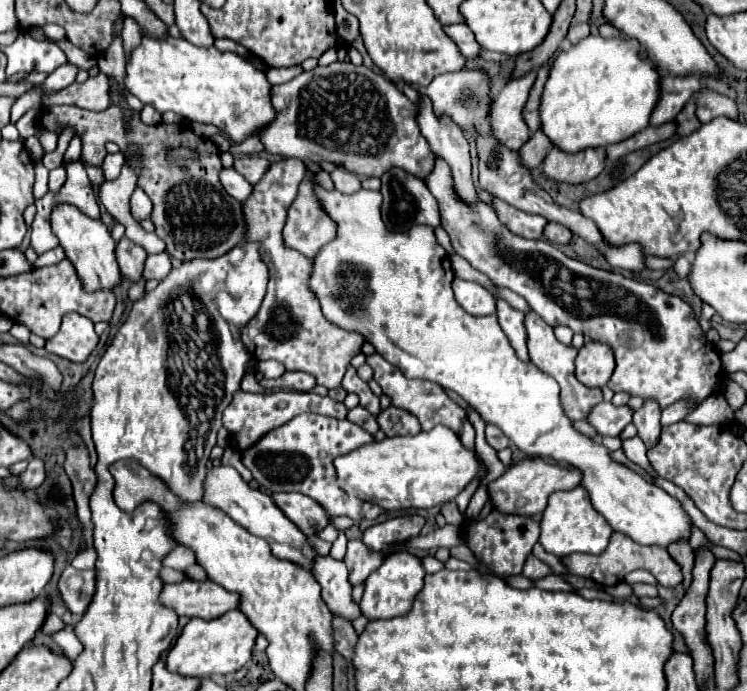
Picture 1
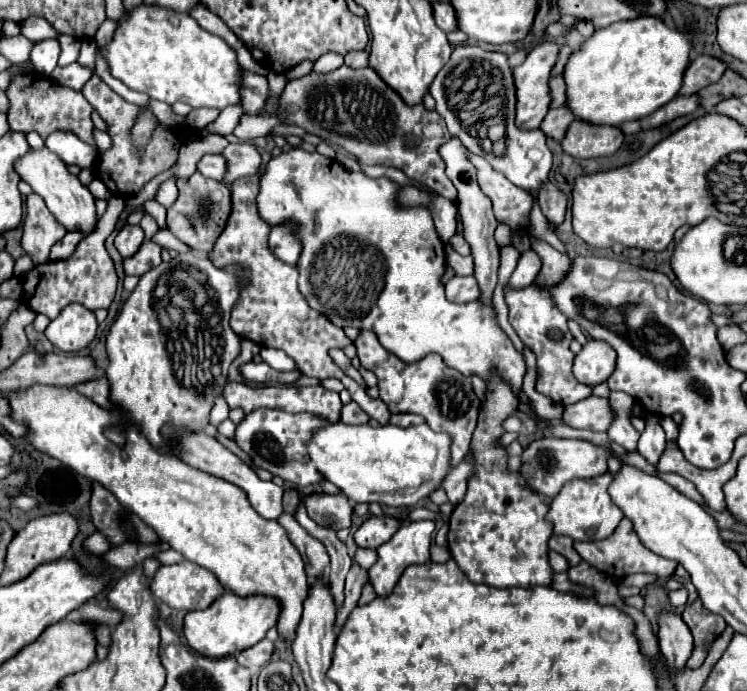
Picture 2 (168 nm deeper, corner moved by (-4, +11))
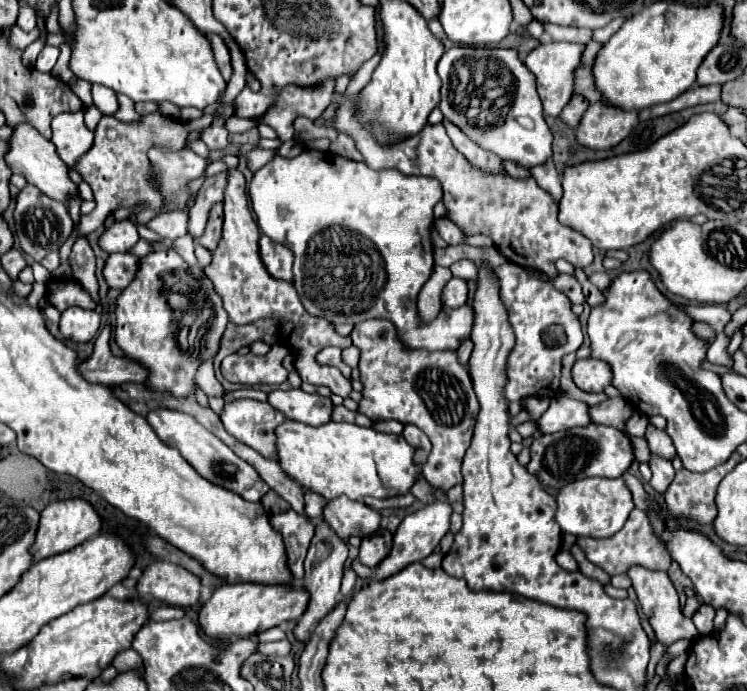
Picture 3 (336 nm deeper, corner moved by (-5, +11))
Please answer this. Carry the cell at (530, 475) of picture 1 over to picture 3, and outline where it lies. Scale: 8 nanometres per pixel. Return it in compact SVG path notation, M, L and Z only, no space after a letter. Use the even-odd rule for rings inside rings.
M588 424L586 428L568 428L554 434L544 434L532 442L532 460L526 466L530 474L536 474L546 488L562 488L574 480L588 476L620 478L634 462L634 448L630 436L618 428L604 424Z

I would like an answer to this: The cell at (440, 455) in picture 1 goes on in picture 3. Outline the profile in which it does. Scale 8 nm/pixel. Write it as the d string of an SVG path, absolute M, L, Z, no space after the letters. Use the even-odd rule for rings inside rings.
M296 420L282 422L274 434L278 464L286 476L298 482L304 490L312 490L326 500L338 496L362 500L364 496L392 498L408 494L420 474L420 468L412 460L414 448L410 448L404 436L384 434L348 422L330 422L314 428Z

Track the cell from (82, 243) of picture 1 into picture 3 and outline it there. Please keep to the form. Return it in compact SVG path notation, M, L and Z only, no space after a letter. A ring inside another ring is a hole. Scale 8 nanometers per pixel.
M16 124L12 128L12 136L8 138L8 150L6 150L6 164L14 174L24 176L30 184L38 186L44 194L50 198L58 198L60 202L66 202L68 194L76 194L78 188L68 178L68 166L58 160L58 154L54 152L54 144L46 140L34 126L30 124Z

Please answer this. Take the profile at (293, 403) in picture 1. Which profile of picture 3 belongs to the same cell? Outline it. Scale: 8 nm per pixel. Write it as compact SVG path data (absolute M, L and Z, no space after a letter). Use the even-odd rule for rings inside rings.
M272 390L268 404L282 412L290 420L298 420L310 426L322 426L330 422L332 402L318 394L306 394L304 390Z

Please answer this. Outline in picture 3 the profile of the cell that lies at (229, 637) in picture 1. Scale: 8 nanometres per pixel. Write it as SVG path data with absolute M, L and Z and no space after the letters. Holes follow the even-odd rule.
M222 584L202 606L198 618L202 630L212 638L248 638L272 626L280 626L282 622L298 620L304 614L308 600L310 594L296 584Z

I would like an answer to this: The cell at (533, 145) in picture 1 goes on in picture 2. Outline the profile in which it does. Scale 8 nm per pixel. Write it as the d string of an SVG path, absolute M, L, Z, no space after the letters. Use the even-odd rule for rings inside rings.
M561 106L561 108L555 108L553 112L547 112L545 120L541 122L541 130L547 138L561 142L565 132L567 132L567 126L571 122L573 122L573 114L567 110L567 106Z

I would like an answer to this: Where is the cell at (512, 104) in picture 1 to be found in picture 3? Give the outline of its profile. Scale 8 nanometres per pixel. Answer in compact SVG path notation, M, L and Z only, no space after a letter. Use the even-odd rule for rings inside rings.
M550 42L550 44L540 44L538 48L534 48L524 58L524 64L536 76L538 94L540 94L540 100L544 104L544 114L560 116L562 108L572 98L572 94L574 94L574 74L576 74L576 68L580 66L584 48L586 48L584 44L574 44L574 42Z

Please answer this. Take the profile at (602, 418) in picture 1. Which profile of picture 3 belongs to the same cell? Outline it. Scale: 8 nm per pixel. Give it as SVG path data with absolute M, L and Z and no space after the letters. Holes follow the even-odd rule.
M566 396L552 398L548 410L536 420L540 434L552 434L564 428L586 426L586 424L590 424L588 406L584 402L578 402Z

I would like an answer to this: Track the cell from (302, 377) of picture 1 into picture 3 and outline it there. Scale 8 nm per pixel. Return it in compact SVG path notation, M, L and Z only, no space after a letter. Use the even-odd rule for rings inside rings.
M230 354L222 362L222 376L228 382L238 384L282 384L288 378L288 370L284 366L268 366L264 356L248 354Z

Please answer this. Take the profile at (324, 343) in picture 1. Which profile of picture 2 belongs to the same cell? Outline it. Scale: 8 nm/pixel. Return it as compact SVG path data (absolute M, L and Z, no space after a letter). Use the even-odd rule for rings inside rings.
M261 174L239 178L231 184L233 190L233 212L229 216L229 224L225 226L225 232L219 236L215 248L213 248L213 264L227 266L227 264L241 264L245 268L245 274L251 278L251 284L243 288L241 302L237 302L237 308L231 312L231 328L247 340L253 340L259 346L279 348L287 352L295 364L297 370L301 370L305 376L315 378L337 378L343 382L343 386L349 390L351 398L379 424L387 424L391 412L385 406L381 398L371 398L363 386L359 386L353 378L349 378L329 356L331 348L345 348L351 344L351 340L345 336L345 332L335 326L329 318L313 310L305 296L297 288L299 272L295 266L281 262L269 248L269 232L271 224L261 220L257 212L257 194L259 194L259 180Z

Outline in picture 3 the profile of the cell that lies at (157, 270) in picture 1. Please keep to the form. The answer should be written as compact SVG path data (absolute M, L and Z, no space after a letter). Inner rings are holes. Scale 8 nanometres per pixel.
M110 254L104 264L104 280L110 288L126 288L134 278L134 268L138 268L138 256L134 254Z

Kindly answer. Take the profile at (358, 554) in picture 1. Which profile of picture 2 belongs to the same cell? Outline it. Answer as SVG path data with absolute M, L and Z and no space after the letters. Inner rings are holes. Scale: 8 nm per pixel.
M357 562L351 564L351 570L347 574L347 580L345 580L345 604L343 608L337 612L337 628L343 626L343 622L347 620L349 612L357 606L357 600L361 596L361 590L363 586L369 582L369 574L365 568L361 568Z

